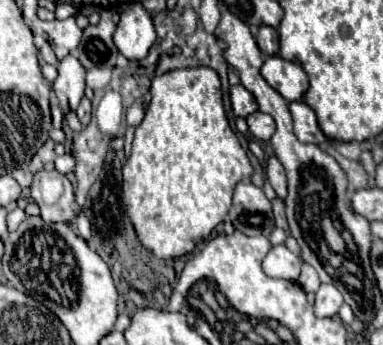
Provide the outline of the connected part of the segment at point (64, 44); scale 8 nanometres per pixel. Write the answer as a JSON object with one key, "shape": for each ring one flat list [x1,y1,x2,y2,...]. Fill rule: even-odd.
{"shape":[[72,16,66,18,66,20,52,20,52,22,42,22,36,17,33,26,32,32,34,34,44,34,46,36,46,40,50,42,58,60,68,56,80,44,82,30,78,28,78,24]]}

